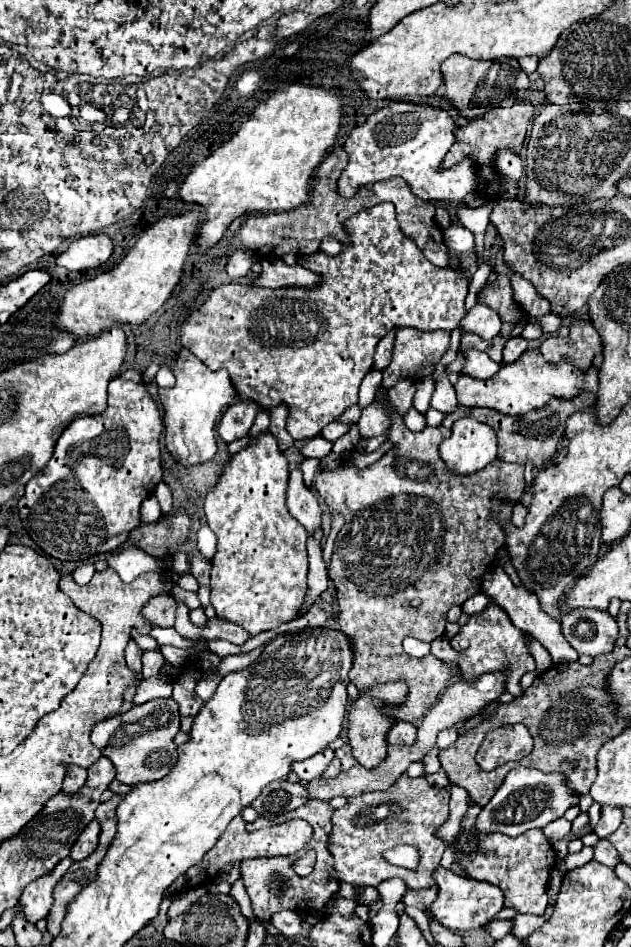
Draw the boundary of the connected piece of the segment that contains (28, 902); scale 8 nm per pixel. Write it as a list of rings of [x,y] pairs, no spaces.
[[[68,857],[62,859],[62,863],[58,863],[50,873],[46,873],[46,877],[32,881],[22,891],[22,897],[18,903],[22,905],[22,911],[28,921],[36,923],[36,921],[47,917],[50,907],[54,905],[52,903],[54,901],[54,887],[58,885],[60,875],[64,875],[70,865],[72,865],[72,861]]]

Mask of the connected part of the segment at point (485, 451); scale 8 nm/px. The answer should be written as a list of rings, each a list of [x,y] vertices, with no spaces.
[[[462,417],[452,425],[450,439],[440,445],[440,457],[454,475],[470,475],[496,459],[496,435],[488,425]]]

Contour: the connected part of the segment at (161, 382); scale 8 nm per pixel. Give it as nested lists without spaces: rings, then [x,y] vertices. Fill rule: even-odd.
[[[160,367],[158,375],[156,375],[156,383],[160,389],[166,389],[166,387],[174,387],[174,375],[170,371],[170,367]]]

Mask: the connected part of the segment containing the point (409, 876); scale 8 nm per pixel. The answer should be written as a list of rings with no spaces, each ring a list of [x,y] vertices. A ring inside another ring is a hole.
[[[402,773],[396,783],[386,791],[374,791],[358,797],[350,797],[348,805],[336,809],[334,831],[328,849],[334,857],[334,869],[340,881],[352,885],[380,885],[386,879],[400,877],[408,889],[426,889],[436,885],[432,871],[438,867],[446,843],[436,835],[436,831],[450,817],[448,811],[448,789],[434,789],[426,779],[412,779]],[[396,845],[412,845],[420,853],[418,869],[392,867],[384,859],[384,851]]]

